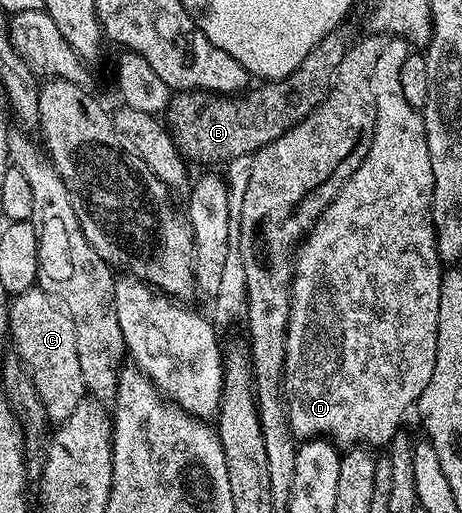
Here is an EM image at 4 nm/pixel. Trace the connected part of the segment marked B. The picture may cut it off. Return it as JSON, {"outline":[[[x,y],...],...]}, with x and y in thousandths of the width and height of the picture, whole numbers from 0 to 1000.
{"outline":[[[747,47],[727,51],[714,66],[699,70],[699,78],[690,78],[690,86],[682,86],[682,94],[665,101],[656,125],[647,125],[647,133],[639,133],[639,140],[630,140],[617,152],[567,158],[556,164],[556,170],[550,166],[511,187],[455,183],[442,175],[394,175],[377,181],[368,189],[366,207],[357,212],[353,230],[361,240],[364,259],[374,263],[374,279],[383,283],[383,294],[392,298],[394,308],[411,318],[476,316],[476,320],[489,320],[509,312],[511,306],[554,300],[558,292],[587,281],[587,273],[604,273],[613,257],[639,250],[639,242],[656,236],[719,175],[734,125],[742,125],[742,109],[755,99],[760,88],[751,53],[753,49]]]}

